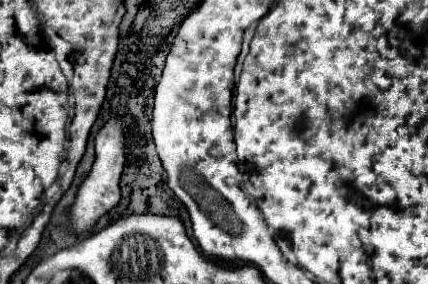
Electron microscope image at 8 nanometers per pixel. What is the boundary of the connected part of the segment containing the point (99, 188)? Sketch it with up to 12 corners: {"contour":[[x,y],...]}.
{"contour":[[124,120],[96,134],[96,160],[70,210],[70,230],[88,230],[120,200]]}

